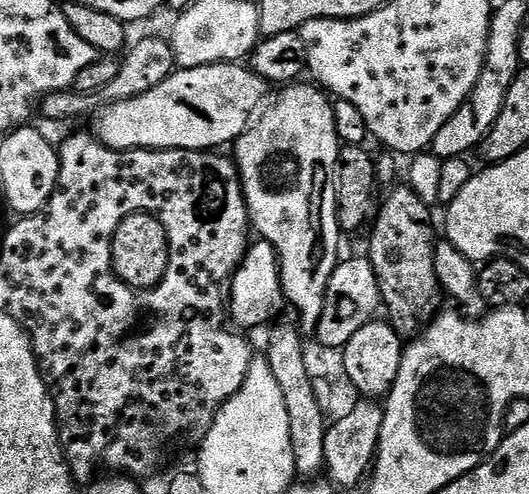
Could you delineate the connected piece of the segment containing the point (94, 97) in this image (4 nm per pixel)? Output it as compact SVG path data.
M164 37L140 38L136 43L134 42L123 51L122 57L119 59L118 76L114 76L114 80L110 80L110 84L106 84L106 88L98 88L96 94L81 94L75 88L55 90L39 99L39 113L41 110L52 122L68 122L71 118L78 118L82 114L95 113L101 104L128 100L134 96L140 96L142 92L150 92L150 88L158 88L158 84L162 84L162 80L166 80L177 69L171 41Z

